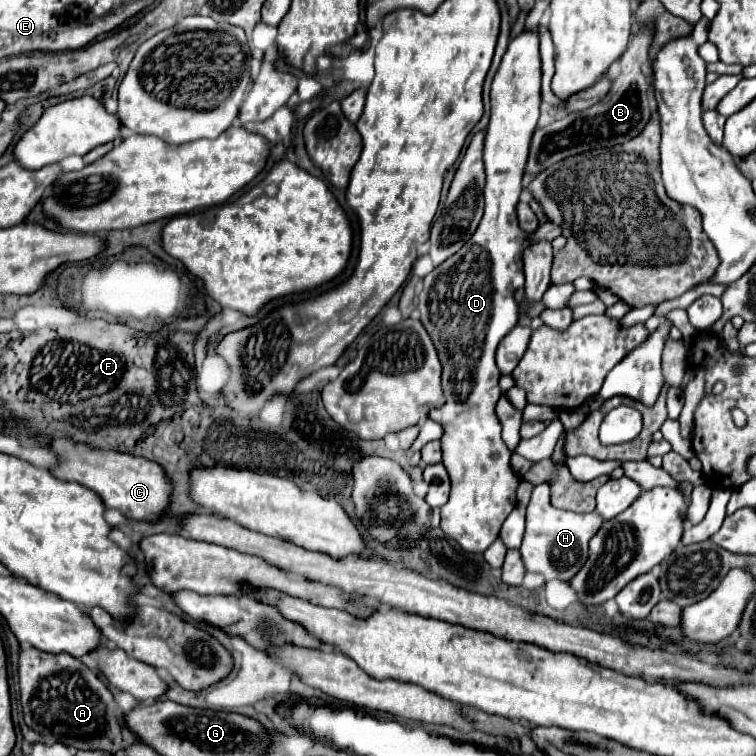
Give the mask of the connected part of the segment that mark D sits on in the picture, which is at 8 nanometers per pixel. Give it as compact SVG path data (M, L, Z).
M522 30L518 36L514 36L508 44L506 54L502 56L500 68L492 80L490 90L490 122L486 128L484 138L484 172L486 172L486 184L484 184L484 216L470 238L466 246L454 258L448 258L442 262L442 266L436 266L426 278L424 288L418 296L418 310L420 320L424 328L428 330L440 362L442 362L442 388L446 396L446 404L442 408L436 408L430 412L430 418L438 422L444 428L444 434L440 438L442 446L442 464L448 470L448 476L452 480L450 500L442 506L442 524L440 528L454 538L464 550L468 552L484 552L500 534L500 528L508 514L516 506L516 488L520 484L520 476L510 466L510 450L500 438L500 420L496 416L496 402L500 398L500 370L496 366L496 348L500 340L518 324L520 306L514 298L514 292L524 288L524 264L522 264L522 250L528 232L524 232L518 226L516 218L516 204L520 200L522 192L522 176L524 166L530 150L530 138L534 134L538 114L540 114L540 82L542 82L542 70L540 70L540 40L538 30Z

